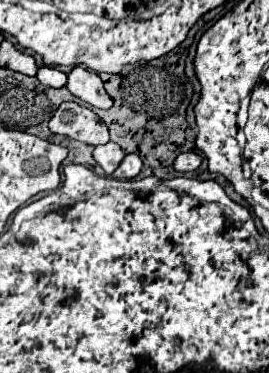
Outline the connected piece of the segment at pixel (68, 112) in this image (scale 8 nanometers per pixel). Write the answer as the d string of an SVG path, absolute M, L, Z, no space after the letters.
M63 102L55 110L53 118L49 120L49 130L53 134L63 134L91 146L109 142L105 122L101 122L93 110L75 102Z

